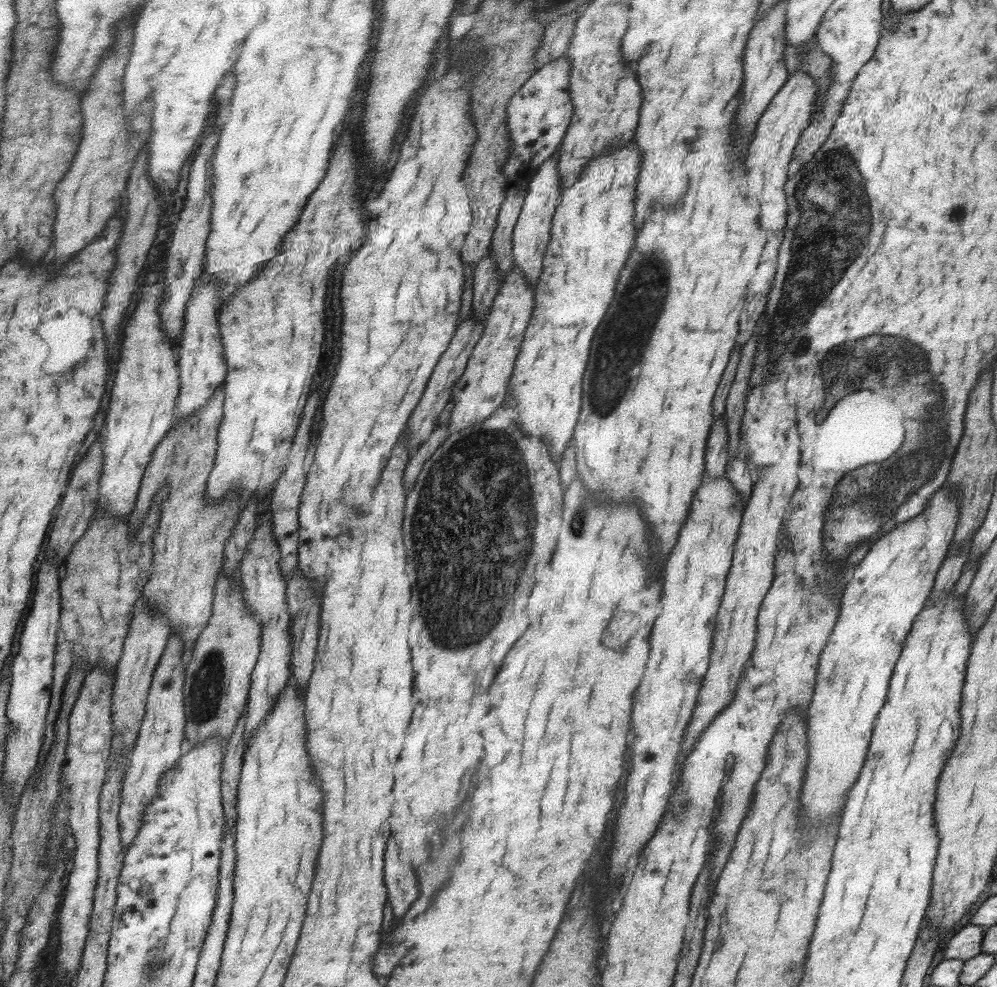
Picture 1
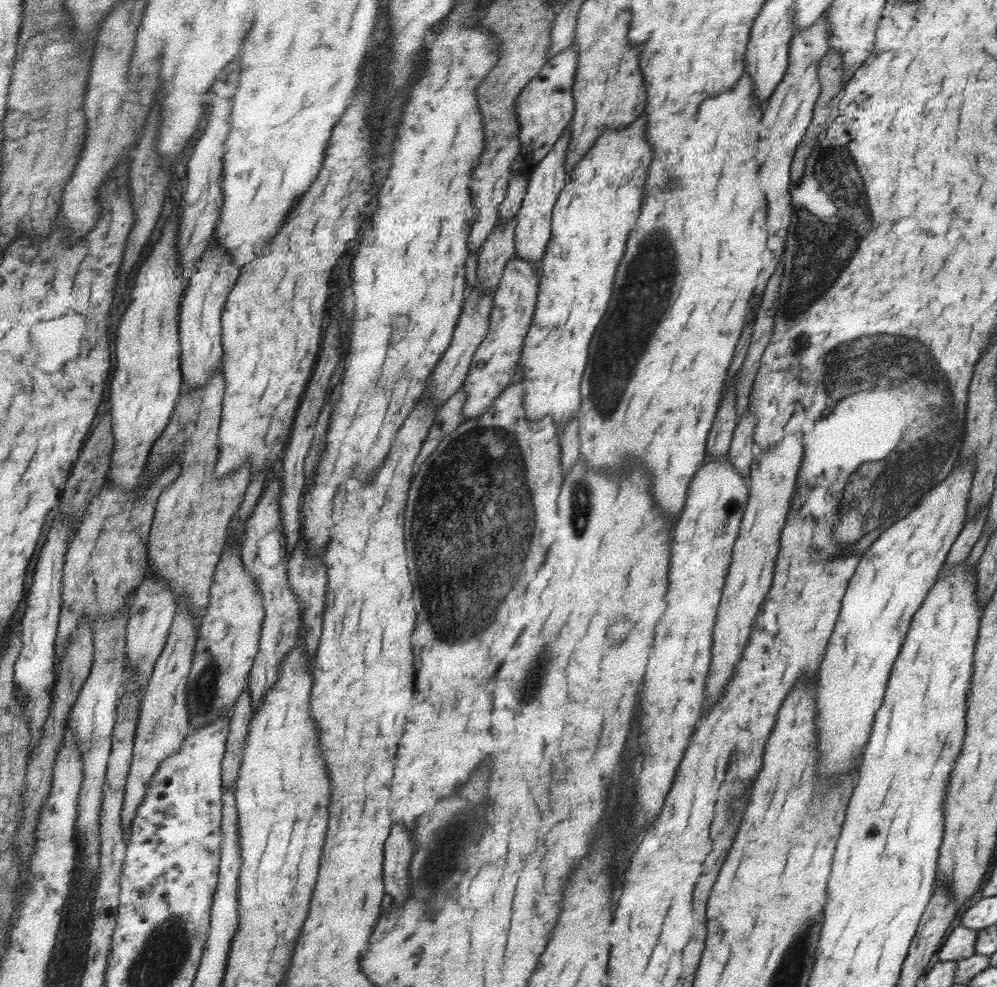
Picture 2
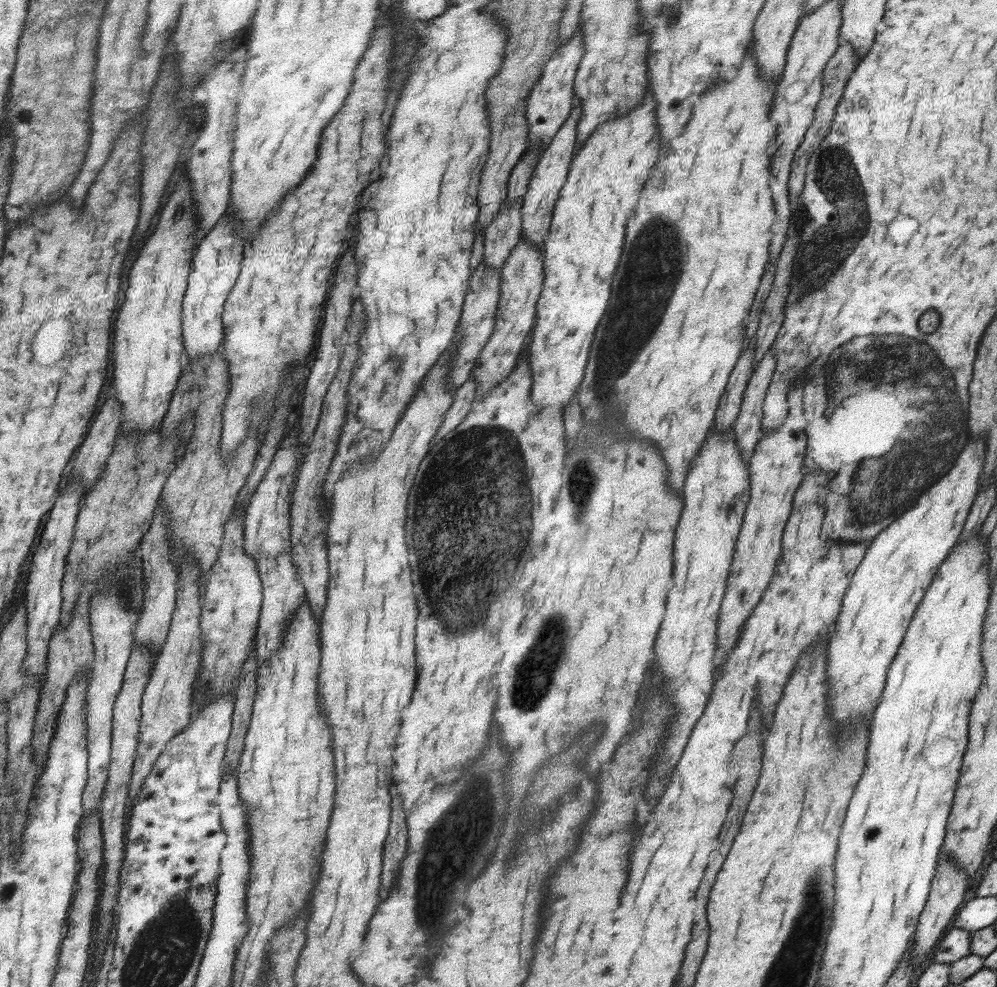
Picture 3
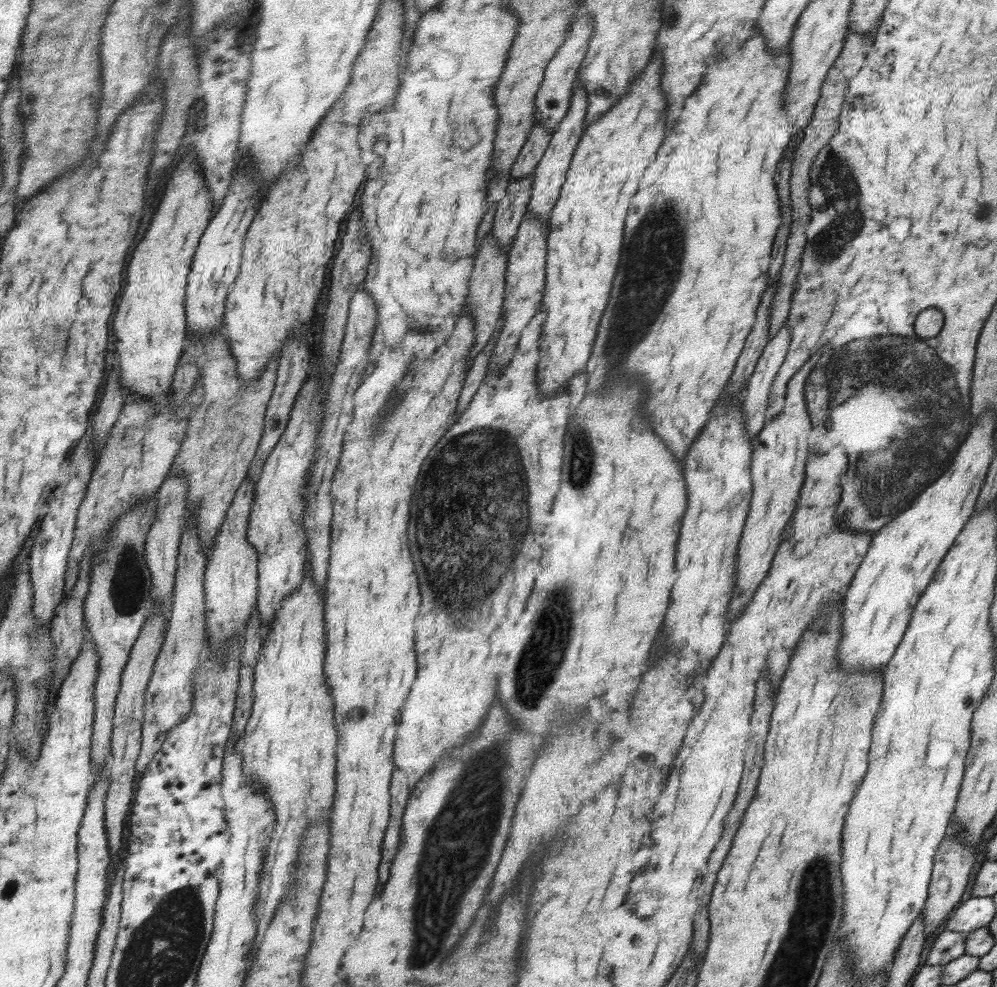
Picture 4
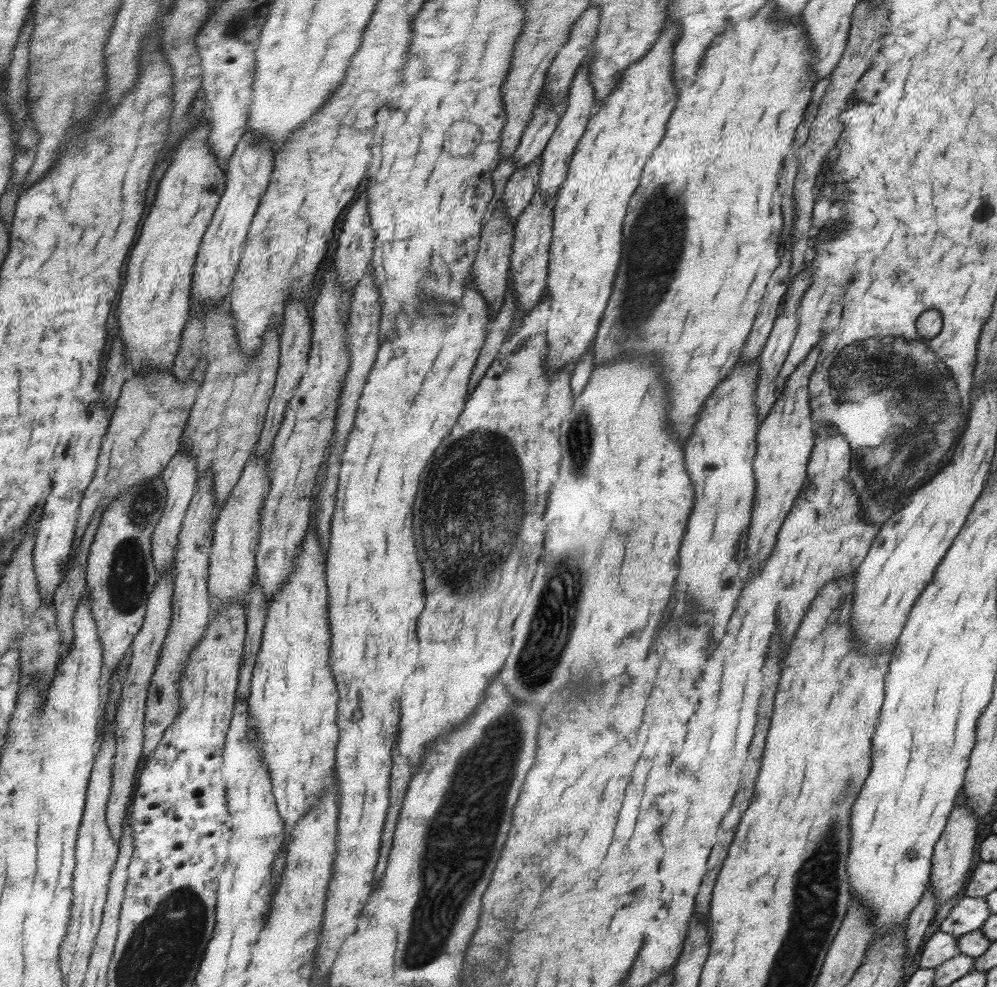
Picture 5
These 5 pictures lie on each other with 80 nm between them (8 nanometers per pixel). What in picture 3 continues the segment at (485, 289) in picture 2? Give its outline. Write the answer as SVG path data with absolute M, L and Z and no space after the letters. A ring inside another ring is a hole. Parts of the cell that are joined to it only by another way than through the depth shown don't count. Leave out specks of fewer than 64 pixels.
M523 196L505 201L498 216L484 229L483 261L487 267L500 269L522 235Z

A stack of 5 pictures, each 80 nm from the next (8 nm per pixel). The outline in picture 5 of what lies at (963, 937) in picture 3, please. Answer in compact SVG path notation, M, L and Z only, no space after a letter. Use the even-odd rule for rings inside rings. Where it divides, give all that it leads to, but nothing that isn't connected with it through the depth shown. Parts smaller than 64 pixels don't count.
M936 931L924 944L920 958L918 958L918 968L936 968L946 960L958 956L961 952L957 943L958 936Z

